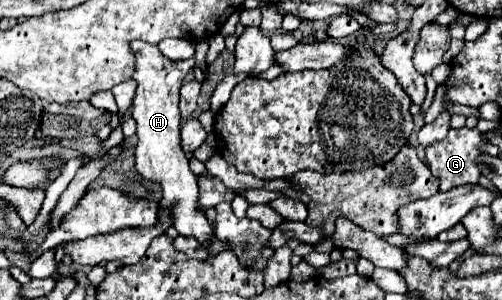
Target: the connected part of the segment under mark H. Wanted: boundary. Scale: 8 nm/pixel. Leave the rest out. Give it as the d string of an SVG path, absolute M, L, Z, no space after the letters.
M208 40L196 43L194 56L177 63L163 57L155 45L149 45L145 41L133 41L131 47L137 57L135 73L133 73L133 79L137 81L137 95L133 99L133 113L131 113L133 119L137 121L137 137L139 137L139 143L135 147L135 169L143 179L157 183L161 187L159 207L161 209L171 207L169 215L179 235L195 237L199 241L199 247L209 249L215 235L215 221L209 221L205 217L205 211L199 207L197 177L191 173L189 159L185 157L179 143L179 127L181 127L179 87L185 75L196 65L203 71L206 70Z

